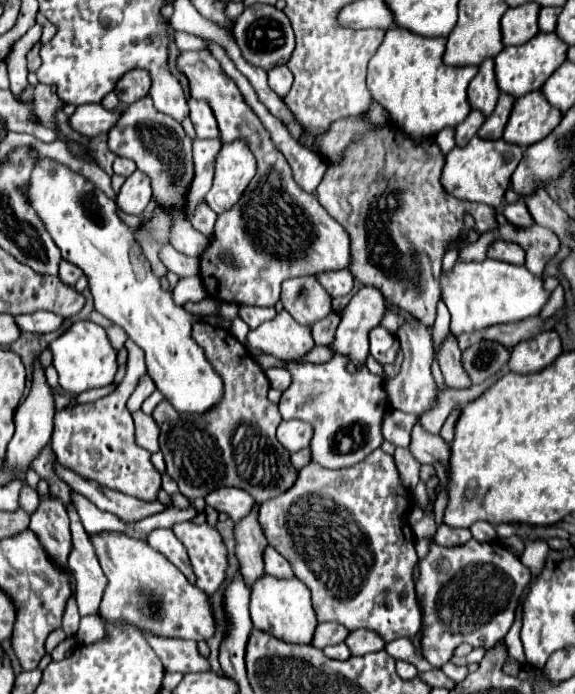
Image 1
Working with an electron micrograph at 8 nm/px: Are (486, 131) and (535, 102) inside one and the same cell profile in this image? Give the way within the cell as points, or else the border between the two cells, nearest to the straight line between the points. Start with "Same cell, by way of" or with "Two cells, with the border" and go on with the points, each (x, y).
Two cells, with the border (503, 139), (504, 128), (507, 126), (509, 117), (511, 117), (511, 111), (513, 105), (515, 105), (515, 99)

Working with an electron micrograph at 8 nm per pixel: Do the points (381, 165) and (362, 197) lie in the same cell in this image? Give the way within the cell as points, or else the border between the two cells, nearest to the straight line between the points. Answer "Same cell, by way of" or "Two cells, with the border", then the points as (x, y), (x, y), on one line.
Same cell, by way of (363, 191)

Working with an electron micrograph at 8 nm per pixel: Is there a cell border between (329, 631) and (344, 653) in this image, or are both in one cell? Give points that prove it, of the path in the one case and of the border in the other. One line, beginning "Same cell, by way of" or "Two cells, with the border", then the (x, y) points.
Two cells, with the border (323, 649), (327, 648), (328, 646), (333, 646), (345, 642)

